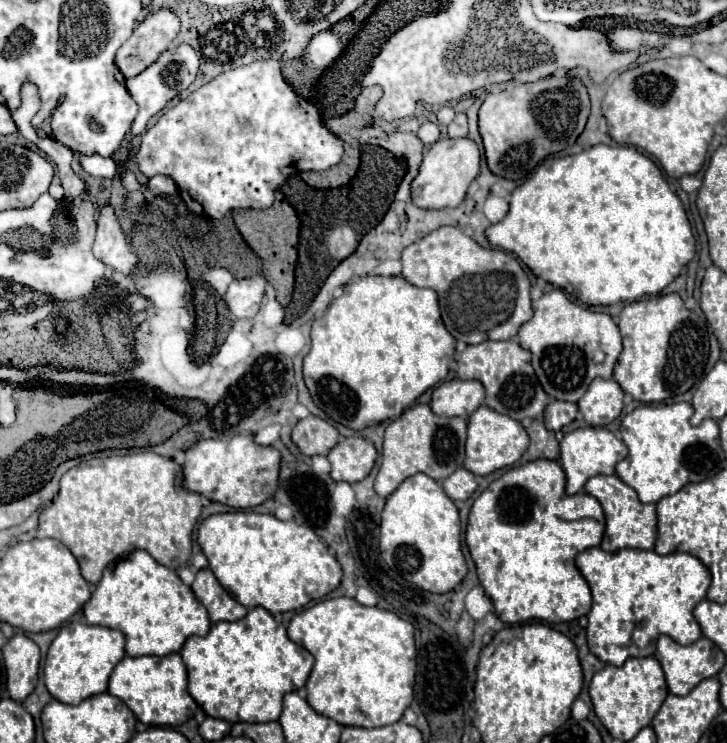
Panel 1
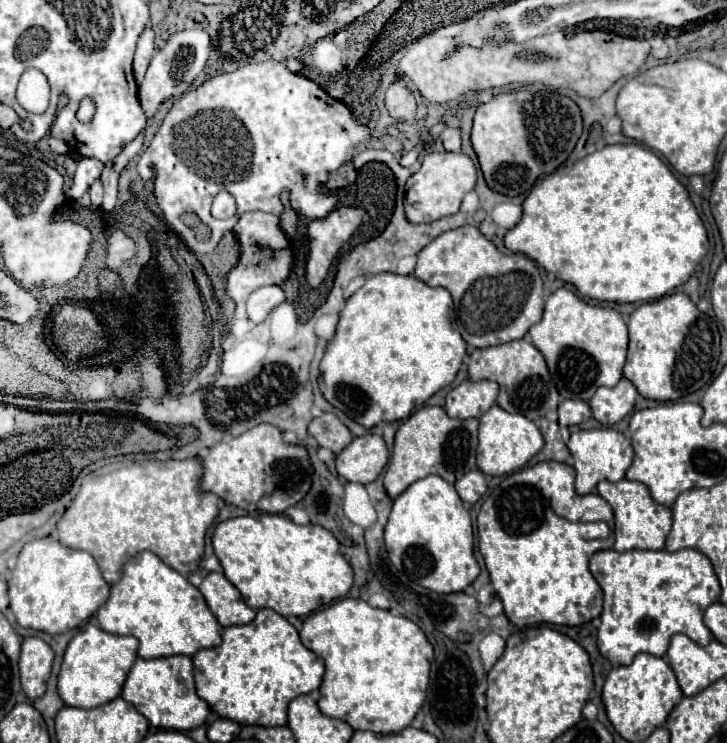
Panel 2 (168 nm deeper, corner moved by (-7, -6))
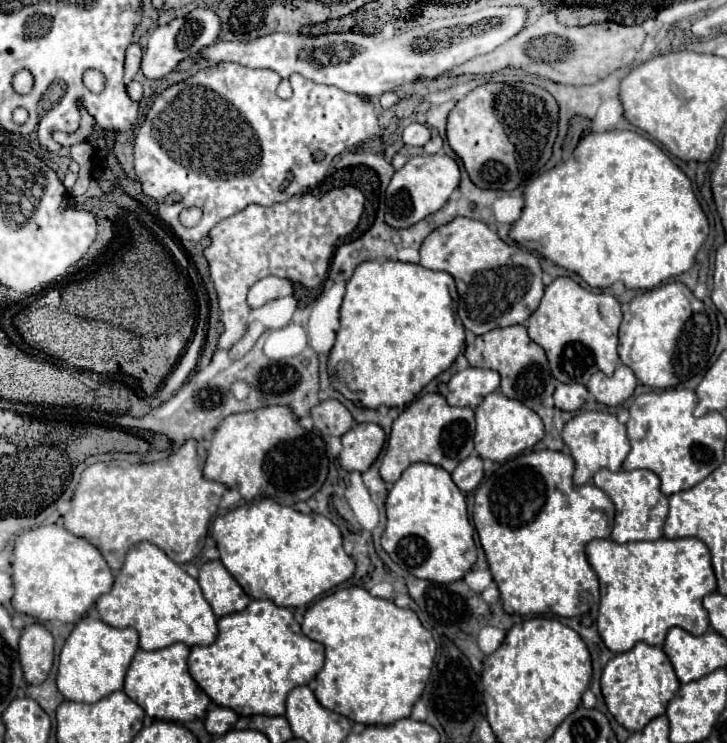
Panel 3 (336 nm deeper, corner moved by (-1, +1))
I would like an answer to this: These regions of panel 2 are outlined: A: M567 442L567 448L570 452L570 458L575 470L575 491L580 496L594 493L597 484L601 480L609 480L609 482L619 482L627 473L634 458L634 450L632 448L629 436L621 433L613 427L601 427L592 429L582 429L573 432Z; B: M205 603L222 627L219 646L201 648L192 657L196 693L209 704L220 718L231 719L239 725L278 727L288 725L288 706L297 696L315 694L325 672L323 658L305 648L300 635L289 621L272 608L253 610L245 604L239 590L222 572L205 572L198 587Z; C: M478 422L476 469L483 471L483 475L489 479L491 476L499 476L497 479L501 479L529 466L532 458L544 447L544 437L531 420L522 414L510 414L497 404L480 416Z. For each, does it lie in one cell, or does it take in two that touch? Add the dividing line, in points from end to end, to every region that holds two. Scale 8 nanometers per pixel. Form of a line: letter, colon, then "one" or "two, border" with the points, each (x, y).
A: one
B: two, border (256, 611), (254, 617), (247, 623), (222, 627)
C: one

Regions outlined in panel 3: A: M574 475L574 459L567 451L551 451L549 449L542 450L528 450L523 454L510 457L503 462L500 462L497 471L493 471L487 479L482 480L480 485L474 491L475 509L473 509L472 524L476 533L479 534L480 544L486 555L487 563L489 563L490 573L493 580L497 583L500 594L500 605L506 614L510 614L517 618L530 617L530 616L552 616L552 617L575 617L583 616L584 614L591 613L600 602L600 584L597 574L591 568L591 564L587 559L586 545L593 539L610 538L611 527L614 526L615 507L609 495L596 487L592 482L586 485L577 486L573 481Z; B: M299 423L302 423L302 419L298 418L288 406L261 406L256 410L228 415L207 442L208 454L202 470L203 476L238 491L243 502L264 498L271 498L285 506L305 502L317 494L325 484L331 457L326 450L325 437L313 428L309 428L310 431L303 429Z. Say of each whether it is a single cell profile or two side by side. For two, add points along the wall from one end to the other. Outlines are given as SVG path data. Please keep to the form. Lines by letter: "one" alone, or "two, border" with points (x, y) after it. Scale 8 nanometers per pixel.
A: one
B: one

